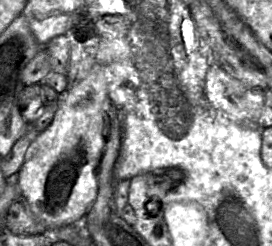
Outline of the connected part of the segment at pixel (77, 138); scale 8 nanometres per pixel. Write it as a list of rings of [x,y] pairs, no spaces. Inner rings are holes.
[[[96,62],[92,65],[90,70],[84,75],[78,77],[73,82],[69,83],[67,90],[59,97],[59,108],[54,115],[51,123],[43,130],[39,130],[37,137],[34,139],[35,150],[32,158],[30,160],[25,160],[18,171],[19,186],[23,197],[27,200],[32,213],[38,218],[44,225],[46,225],[46,230],[57,230],[63,226],[77,222],[78,220],[84,218],[87,212],[90,210],[94,204],[97,194],[98,194],[98,173],[102,160],[105,155],[107,140],[109,138],[109,133],[111,127],[118,127],[120,129],[121,141],[122,141],[122,115],[120,109],[114,104],[110,97],[108,80],[106,75],[106,69],[111,62]]]

